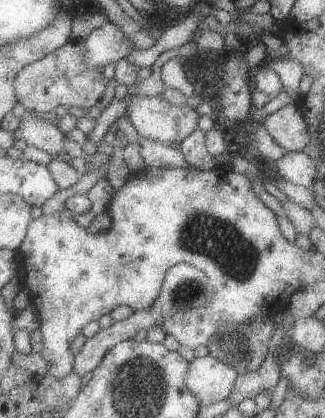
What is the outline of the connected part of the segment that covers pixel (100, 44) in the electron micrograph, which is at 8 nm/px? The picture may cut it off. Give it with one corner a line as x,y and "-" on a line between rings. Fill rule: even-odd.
108,22
86,38
85,66
104,68
113,62
119,63
125,56
135,55
133,45
117,24

